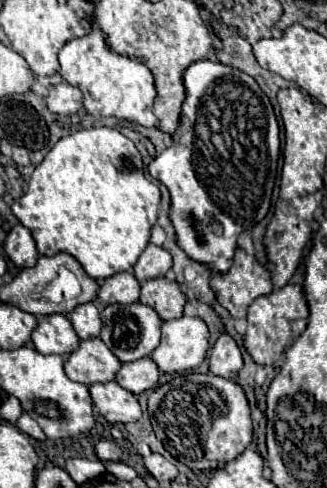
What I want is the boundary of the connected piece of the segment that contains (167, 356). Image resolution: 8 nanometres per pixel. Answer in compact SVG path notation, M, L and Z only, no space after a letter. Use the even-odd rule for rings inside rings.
M181 316L163 322L161 344L153 350L151 358L161 372L187 372L205 360L207 348L207 324L197 316Z

